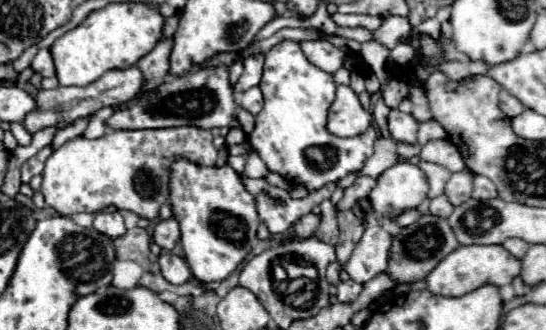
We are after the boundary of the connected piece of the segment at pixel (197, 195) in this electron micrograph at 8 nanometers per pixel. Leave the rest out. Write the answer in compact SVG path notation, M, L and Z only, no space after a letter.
M173 158L169 166L169 204L173 218L181 226L181 244L185 250L185 260L193 276L205 284L225 280L233 270L237 270L245 258L251 254L253 244L257 242L257 202L247 192L243 178L231 166L199 166L187 158Z

